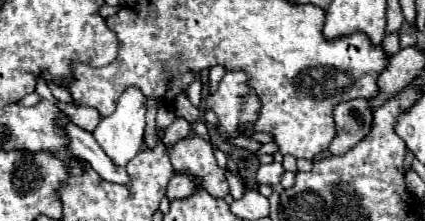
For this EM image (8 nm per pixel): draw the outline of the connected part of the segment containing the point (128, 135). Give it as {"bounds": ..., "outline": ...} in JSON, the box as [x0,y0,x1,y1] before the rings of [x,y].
{"bounds":[93,86,145,166],"outline":[[[129,86],[111,116],[103,118],[93,136],[105,154],[125,166],[141,148],[145,134],[145,96],[137,86]]]}

